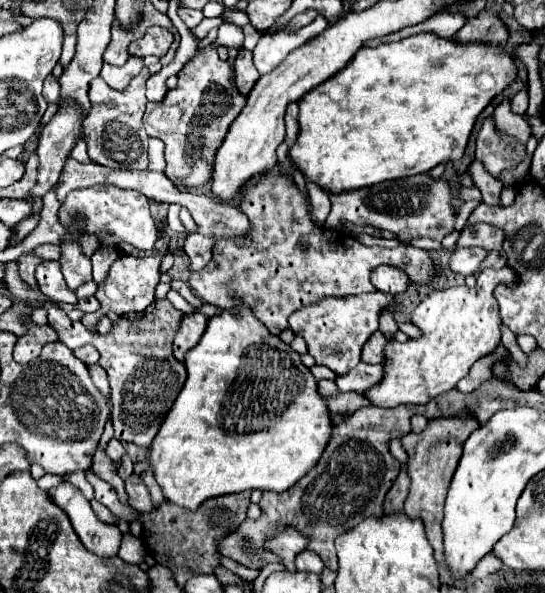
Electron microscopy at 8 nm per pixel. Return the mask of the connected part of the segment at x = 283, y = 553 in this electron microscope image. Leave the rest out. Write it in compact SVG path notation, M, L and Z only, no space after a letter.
M285 529L267 543L267 547L283 559L283 565L287 571L295 571L293 559L297 553L301 553L305 549L305 545L307 545L307 539L301 533L297 533L295 529Z

